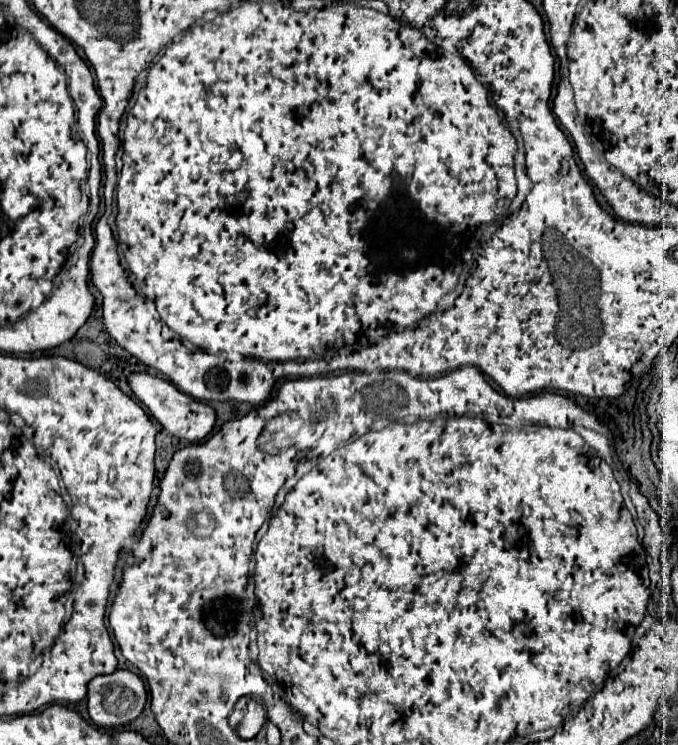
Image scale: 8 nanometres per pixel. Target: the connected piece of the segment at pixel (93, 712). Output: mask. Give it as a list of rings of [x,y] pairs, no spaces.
[[[117,669],[115,673],[99,675],[93,681],[89,681],[89,685],[87,685],[89,717],[93,719],[93,723],[97,723],[99,727],[105,727],[105,729],[123,727],[125,723],[133,721],[143,711],[145,701],[147,701],[147,693],[145,693],[143,679],[129,669]]]

